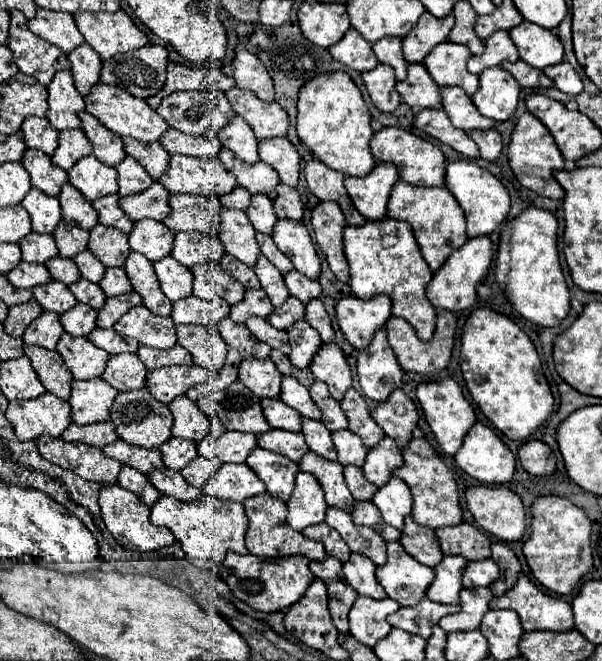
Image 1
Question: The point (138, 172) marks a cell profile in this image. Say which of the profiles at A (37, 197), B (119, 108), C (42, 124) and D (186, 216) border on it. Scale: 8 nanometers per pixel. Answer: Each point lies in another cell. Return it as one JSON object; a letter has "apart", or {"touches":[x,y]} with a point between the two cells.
{"A":"apart","B":"apart","C":"apart","D":"apart"}

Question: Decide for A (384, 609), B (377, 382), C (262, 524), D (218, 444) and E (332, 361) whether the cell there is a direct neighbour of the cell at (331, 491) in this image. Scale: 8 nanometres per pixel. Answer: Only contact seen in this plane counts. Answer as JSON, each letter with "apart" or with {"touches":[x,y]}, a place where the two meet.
{"A":"apart","B":"apart","C":"apart","D":"apart","E":"apart"}

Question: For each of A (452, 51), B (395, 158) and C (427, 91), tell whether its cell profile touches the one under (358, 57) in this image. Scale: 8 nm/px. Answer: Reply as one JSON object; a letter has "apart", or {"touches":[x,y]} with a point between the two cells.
{"A":"apart","B":"apart","C":"apart"}

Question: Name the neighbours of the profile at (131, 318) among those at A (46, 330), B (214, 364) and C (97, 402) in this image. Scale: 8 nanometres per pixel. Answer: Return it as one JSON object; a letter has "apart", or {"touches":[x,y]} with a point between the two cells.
{"A":"apart","B":{"touches":[176,334]},"C":"apart"}

